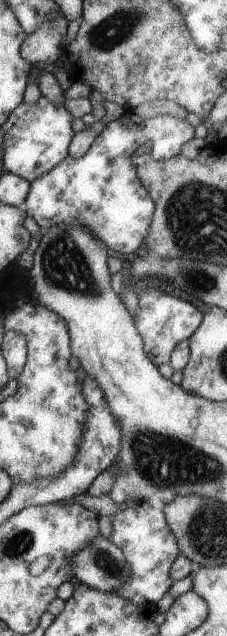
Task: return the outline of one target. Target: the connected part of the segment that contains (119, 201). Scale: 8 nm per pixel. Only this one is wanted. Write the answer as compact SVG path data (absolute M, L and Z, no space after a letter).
M126 109L126 112L119 118L108 122L85 156L81 158L68 156L67 159L62 160L59 166L30 183L30 194L27 195L24 211L27 216L32 216L41 228L48 230L58 224L81 224L87 231L103 241L103 244L106 244L106 247L111 248L113 252L131 254L145 241L154 215L154 202L144 194L143 186L133 165L133 154L137 152L137 148L141 144L151 140L153 142L150 152L152 158L156 161L167 160L181 155L183 144L195 137L196 130L185 119L179 120L169 115L143 118L137 110Z

